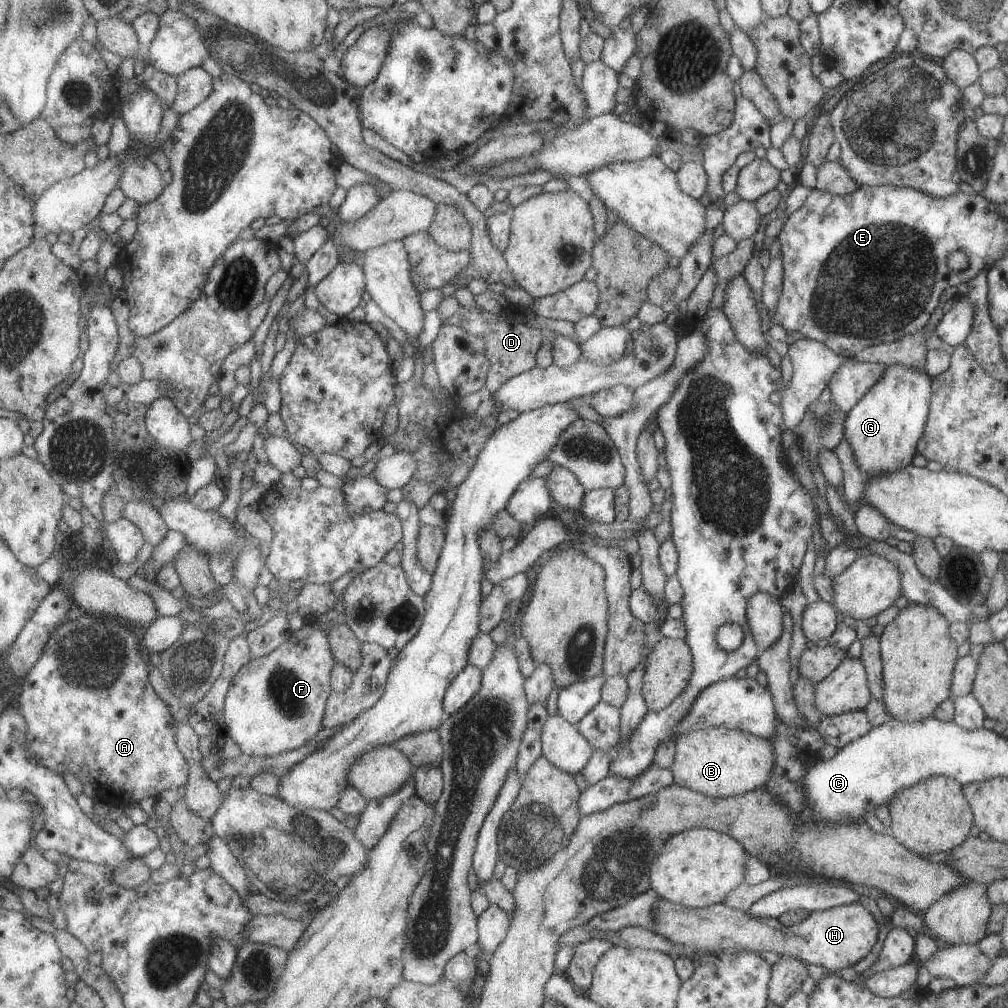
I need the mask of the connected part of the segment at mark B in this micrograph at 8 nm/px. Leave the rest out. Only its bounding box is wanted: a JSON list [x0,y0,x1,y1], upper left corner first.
[669,726,774,798]

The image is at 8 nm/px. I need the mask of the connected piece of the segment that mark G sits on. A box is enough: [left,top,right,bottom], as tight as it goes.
[844,365,930,476]

